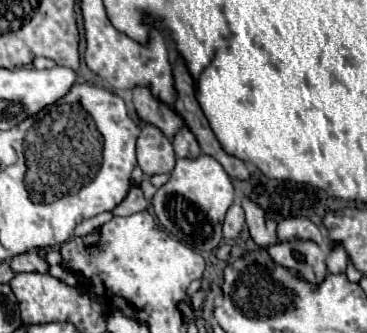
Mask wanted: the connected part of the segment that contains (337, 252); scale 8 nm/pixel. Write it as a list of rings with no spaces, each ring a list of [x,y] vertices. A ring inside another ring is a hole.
[[[336,245],[336,247],[328,253],[326,265],[328,265],[328,271],[330,271],[330,273],[344,273],[344,271],[346,271],[346,265],[348,265],[348,255],[346,255],[346,251],[344,251],[340,245]]]

